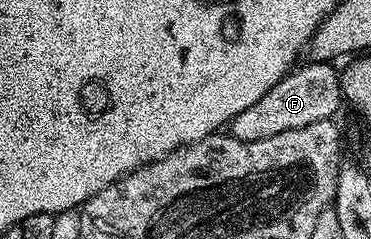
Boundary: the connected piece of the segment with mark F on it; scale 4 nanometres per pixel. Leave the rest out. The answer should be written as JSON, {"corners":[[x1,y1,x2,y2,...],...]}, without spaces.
{"corners":[[309,60,309,65,297,64,284,76,254,107,246,107,242,115,234,115,230,122,230,135,234,139,253,141,254,139,270,139,282,131,294,131,298,127,310,127,310,123,327,121,335,118,342,106,340,78,331,64]]}

